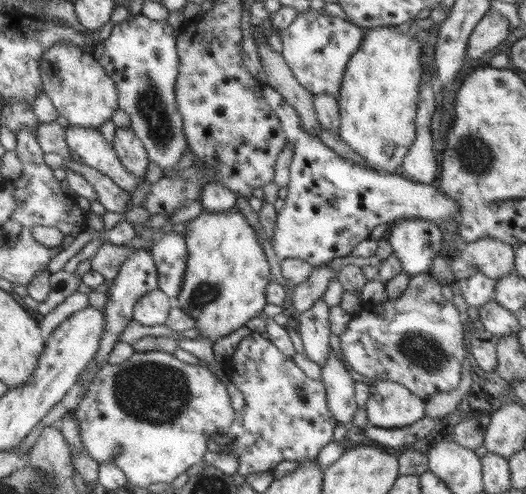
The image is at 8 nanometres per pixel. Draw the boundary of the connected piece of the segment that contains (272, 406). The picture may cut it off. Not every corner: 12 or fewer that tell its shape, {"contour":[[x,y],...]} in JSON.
{"contour":[[252,331],[227,379],[245,409],[238,473],[312,462],[336,419],[309,378]]}

